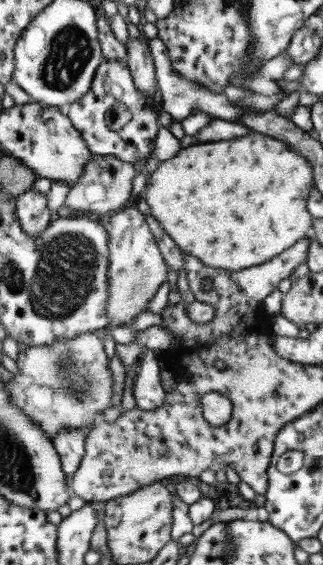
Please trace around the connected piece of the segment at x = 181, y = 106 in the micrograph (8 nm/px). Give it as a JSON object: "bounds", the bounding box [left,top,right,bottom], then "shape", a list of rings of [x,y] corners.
{"bounds":[147,36,256,122],"shape":[[[158,36],[150,38],[147,44],[150,49],[150,55],[152,55],[152,59],[154,59],[156,83],[158,83],[162,95],[162,109],[166,111],[172,119],[177,120],[178,122],[184,121],[186,117],[192,115],[192,109],[197,109],[213,118],[228,119],[236,122],[238,119],[241,119],[243,113],[251,113],[251,111],[256,110],[254,108],[249,108],[248,106],[245,108],[236,106],[228,101],[224,92],[214,93],[207,87],[192,83],[191,79],[186,79],[183,75],[176,72],[176,70],[172,68],[172,60],[169,59],[167,47]]]}

